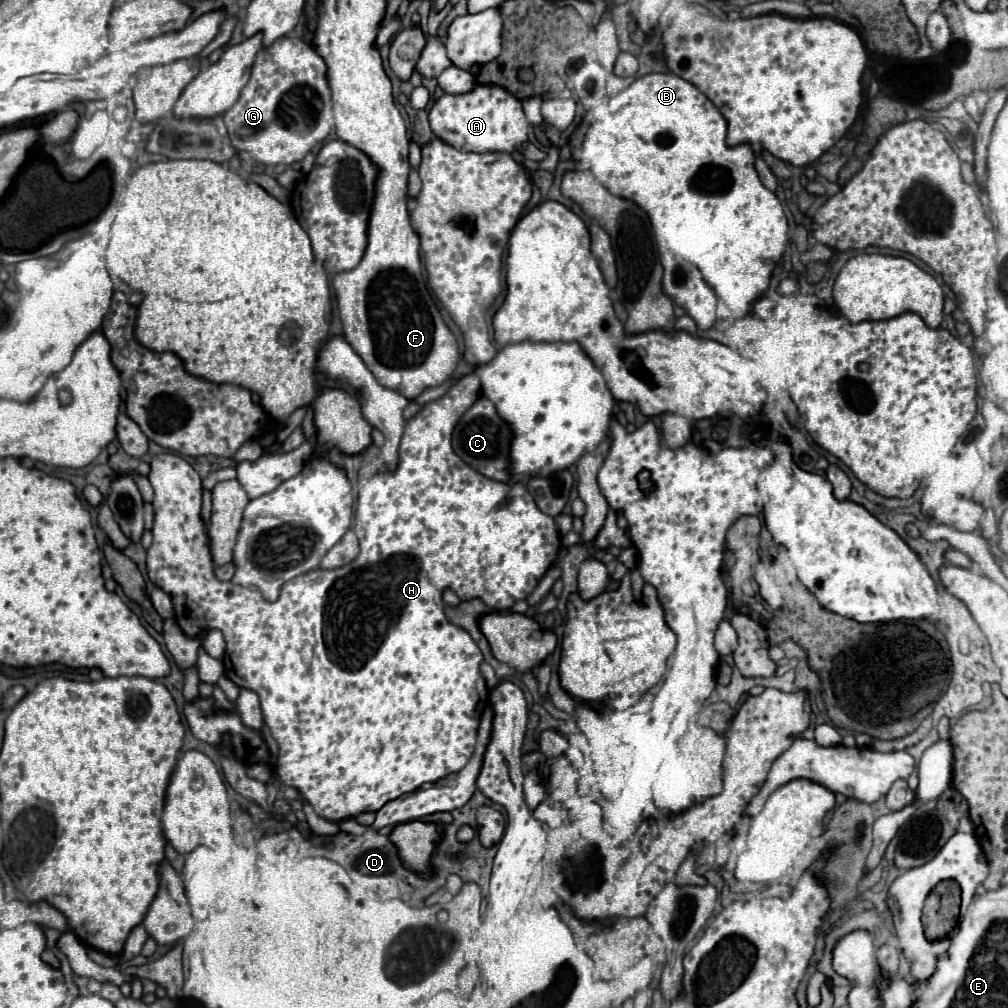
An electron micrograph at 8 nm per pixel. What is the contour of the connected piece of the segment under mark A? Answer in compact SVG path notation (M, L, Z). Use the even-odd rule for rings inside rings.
M477 85L473 91L463 95L443 95L431 107L429 123L439 139L461 151L525 151L529 139L529 123L525 119L521 101L499 85Z

